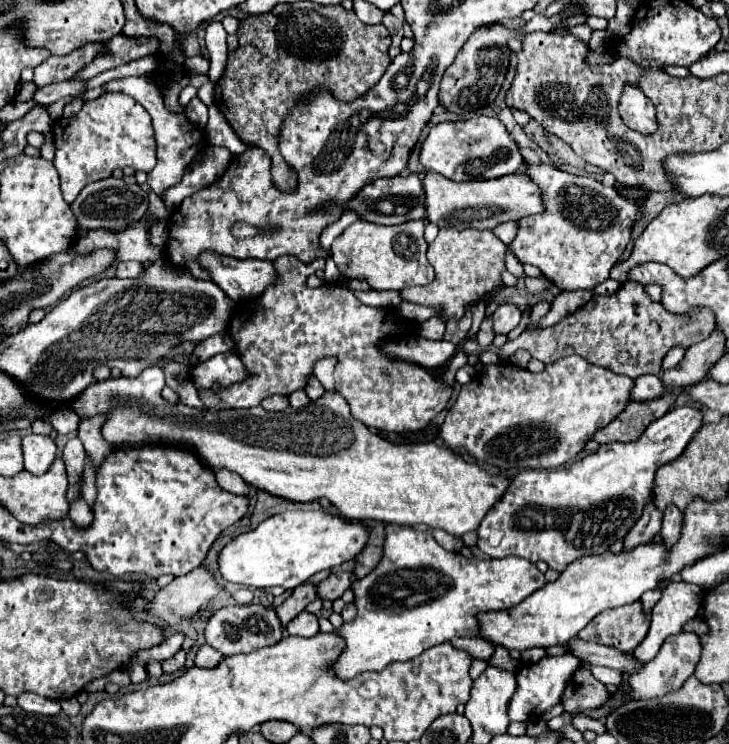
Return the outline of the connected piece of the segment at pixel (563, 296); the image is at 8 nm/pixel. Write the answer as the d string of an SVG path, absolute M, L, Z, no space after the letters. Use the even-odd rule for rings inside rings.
M589 290L561 292L552 302L550 312L541 318L539 324L532 324L527 328L529 330L535 330L557 324L566 315L572 314L578 308L584 306L592 298L592 295L594 293Z

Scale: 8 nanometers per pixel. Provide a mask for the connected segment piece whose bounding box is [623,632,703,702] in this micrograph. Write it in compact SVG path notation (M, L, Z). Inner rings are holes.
M683 632L683 634L675 634L671 638L667 638L667 642L661 646L659 654L641 670L637 670L635 674L629 674L627 680L627 690L623 694L627 694L629 698L625 702L631 700L651 700L651 698L661 698L669 692L675 692L681 688L681 684L695 674L695 664L699 664L701 660L701 640L695 632Z

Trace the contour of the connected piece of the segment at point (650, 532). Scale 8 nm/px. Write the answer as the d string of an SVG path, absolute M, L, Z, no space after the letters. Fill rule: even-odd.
M649 502L645 506L639 522L635 522L635 526L625 536L625 548L623 550L631 550L639 544L651 542L655 538L655 534L661 530L661 520L663 520L663 512L653 502Z

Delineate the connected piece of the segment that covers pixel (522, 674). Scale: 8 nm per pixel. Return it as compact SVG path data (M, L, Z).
M569 654L545 656L535 664L523 664L521 670L515 674L517 676L517 690L515 690L511 704L509 704L509 718L515 722L537 720L545 710L553 708L561 700L565 684L577 668L579 668L579 660L571 658Z

